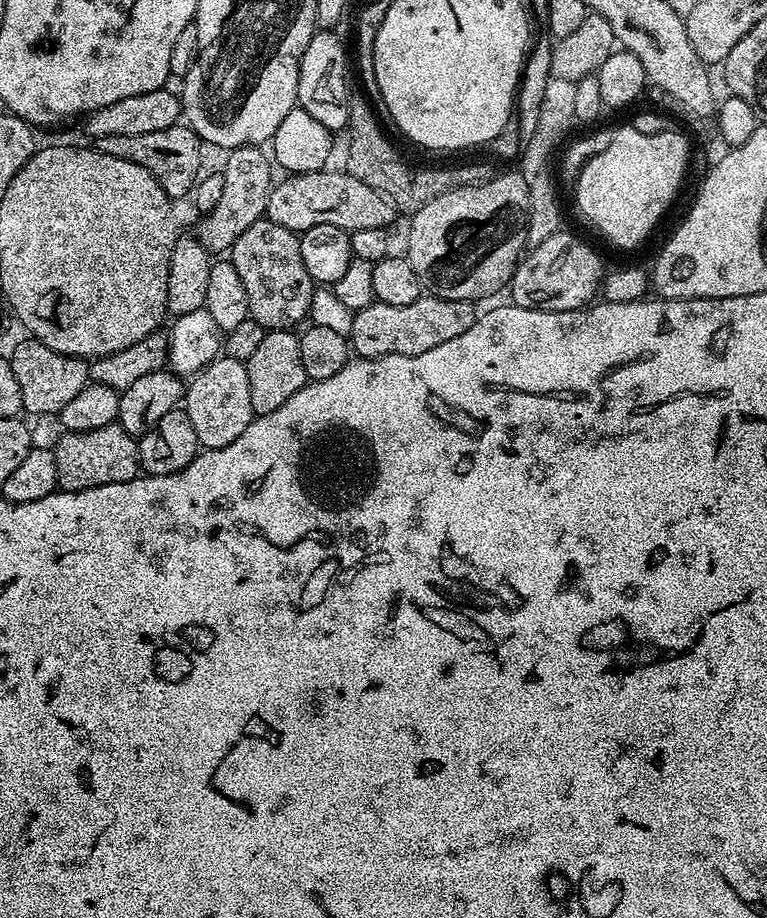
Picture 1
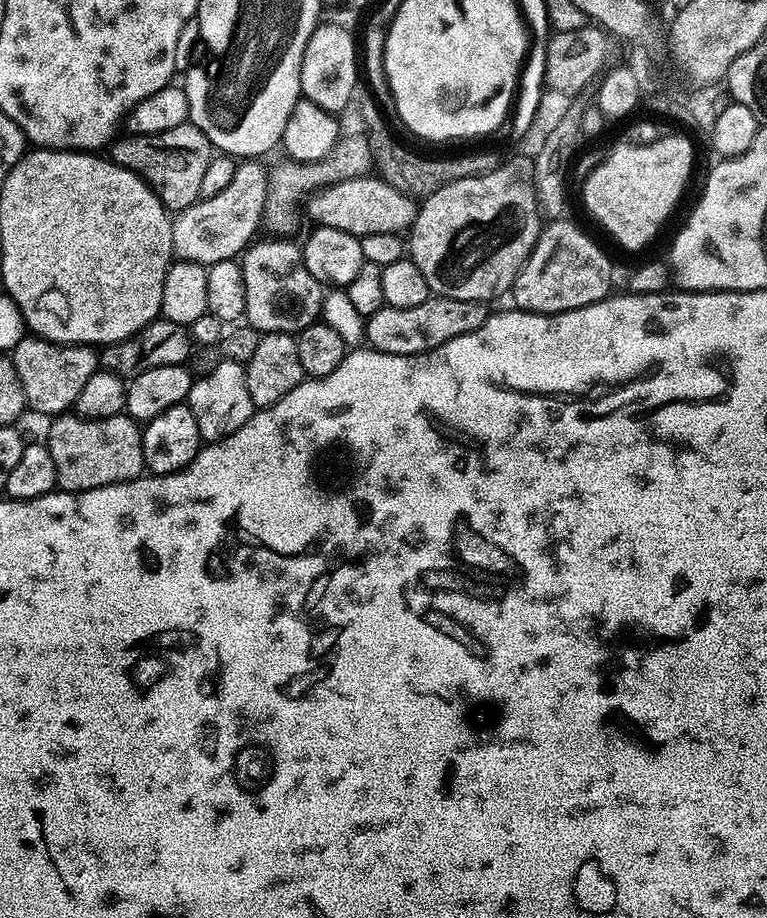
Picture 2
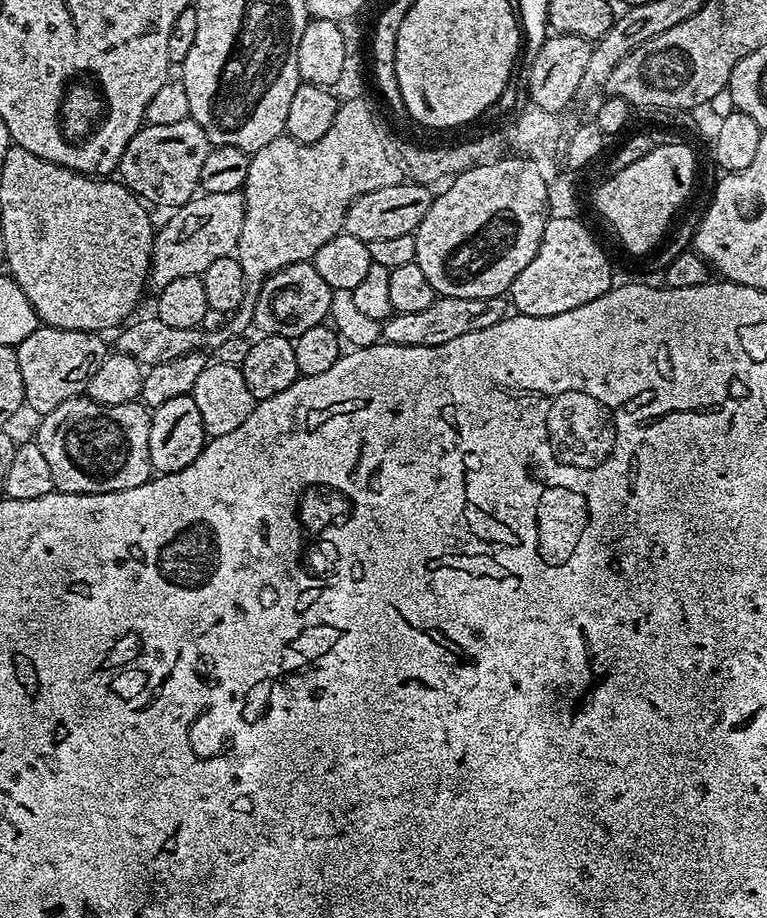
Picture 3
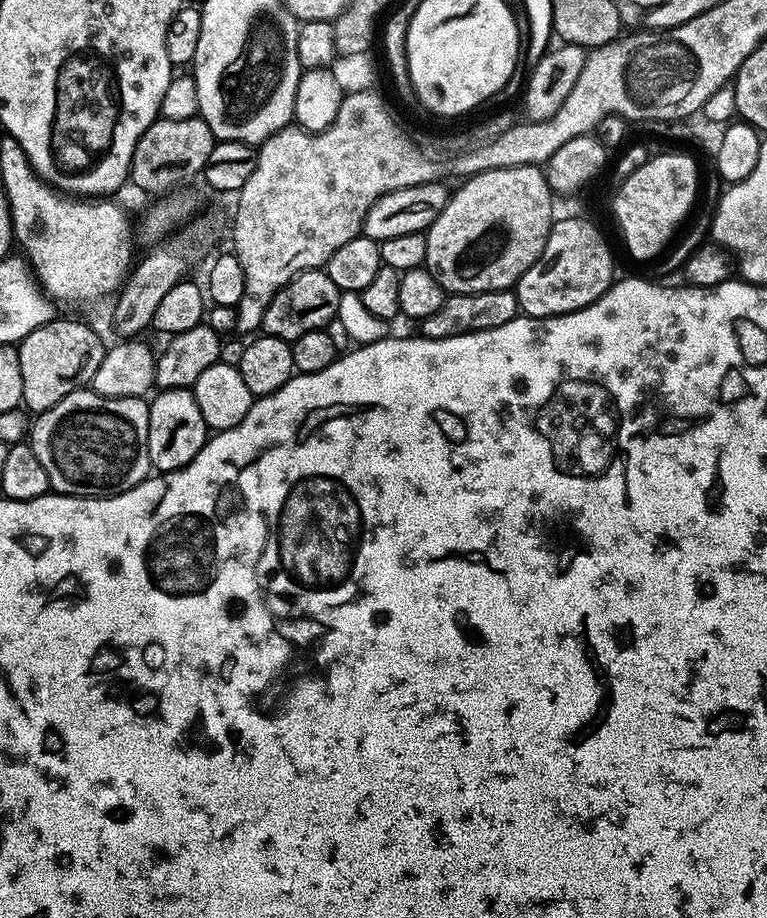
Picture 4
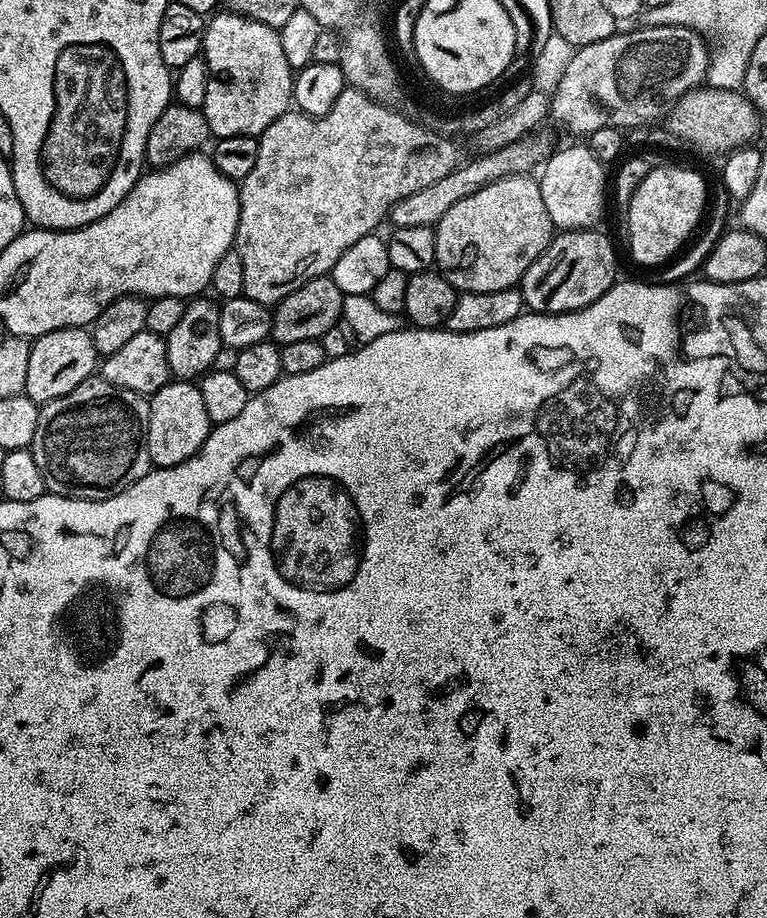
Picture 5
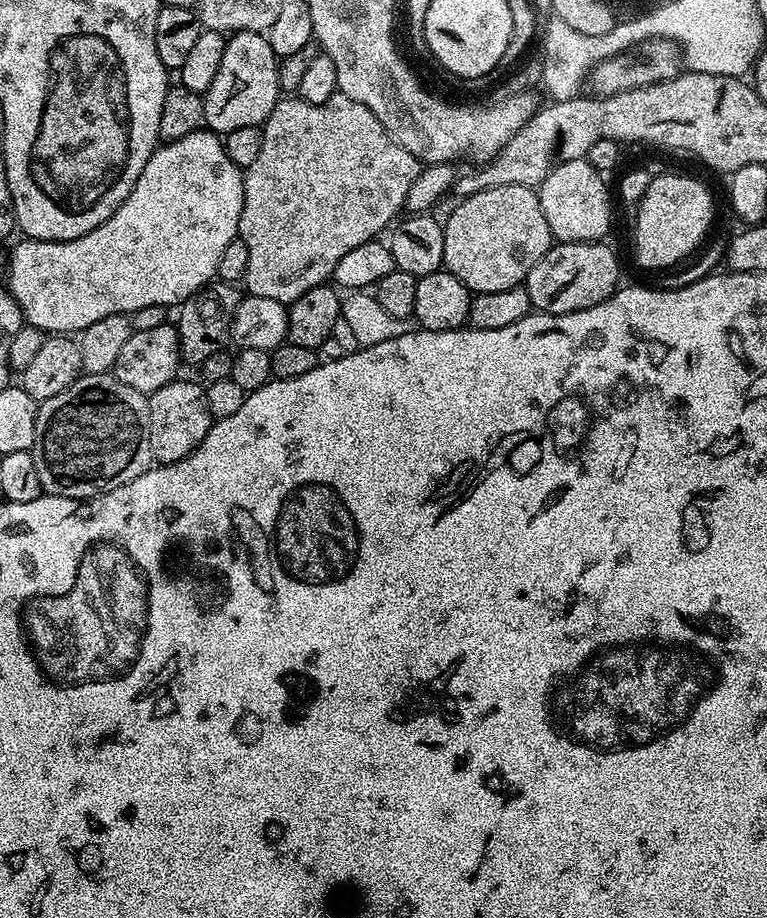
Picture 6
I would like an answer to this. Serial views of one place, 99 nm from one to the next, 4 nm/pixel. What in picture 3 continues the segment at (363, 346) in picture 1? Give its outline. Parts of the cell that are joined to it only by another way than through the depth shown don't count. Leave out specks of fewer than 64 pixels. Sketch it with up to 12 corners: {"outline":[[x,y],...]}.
{"outline":[[437,295],[395,313],[382,336],[398,346],[442,346],[509,315],[504,296]]}

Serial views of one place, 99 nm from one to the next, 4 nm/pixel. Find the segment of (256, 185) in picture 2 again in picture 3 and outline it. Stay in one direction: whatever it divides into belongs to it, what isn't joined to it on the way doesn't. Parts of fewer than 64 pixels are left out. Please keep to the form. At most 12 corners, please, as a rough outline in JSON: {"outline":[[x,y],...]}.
{"outline":[[243,191],[197,195],[159,225],[148,284],[235,253]]}

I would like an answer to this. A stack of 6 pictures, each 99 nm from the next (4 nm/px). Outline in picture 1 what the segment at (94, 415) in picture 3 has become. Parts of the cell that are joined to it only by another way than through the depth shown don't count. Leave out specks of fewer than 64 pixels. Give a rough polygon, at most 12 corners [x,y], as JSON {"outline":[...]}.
{"outline":[[119,423],[64,432],[61,492],[135,480],[137,437]]}

